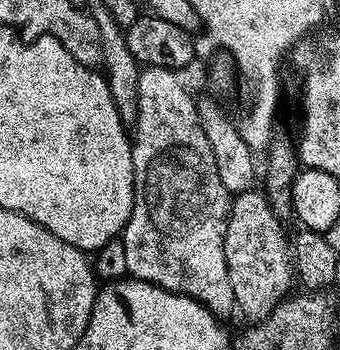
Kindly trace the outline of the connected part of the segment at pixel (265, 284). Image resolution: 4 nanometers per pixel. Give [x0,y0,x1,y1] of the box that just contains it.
[225,191,292,321]

